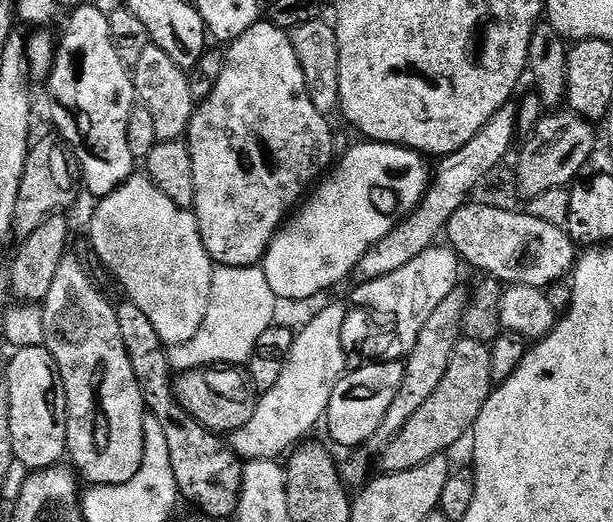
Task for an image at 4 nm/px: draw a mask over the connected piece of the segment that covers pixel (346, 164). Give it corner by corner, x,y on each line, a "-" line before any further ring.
359,142
363,143
357,144
344,159
342,156
334,164
330,174
310,192
309,197
315,200
315,203
308,198
284,222
271,242
267,256
262,261
261,270
267,278
266,286
275,295
276,300
311,299
314,295
345,282
350,275
354,276
358,272
363,260
384,239
388,239
396,227
422,203
425,191
424,188
419,188
419,171
415,167
407,167
407,163
417,159
416,152
393,143

